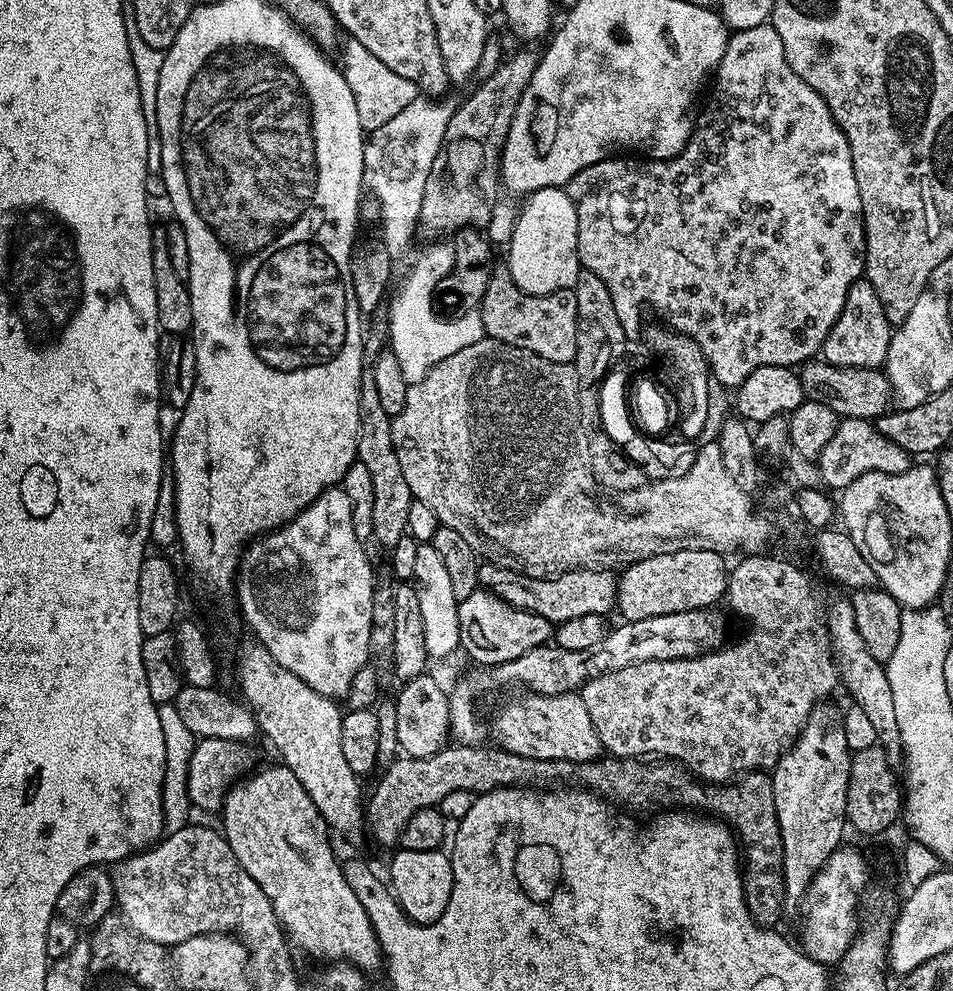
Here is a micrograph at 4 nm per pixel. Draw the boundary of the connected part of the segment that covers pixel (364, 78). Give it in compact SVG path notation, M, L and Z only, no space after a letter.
M345 35L343 37L341 50L342 71L351 93L354 94L359 125L362 126L365 133L371 134L379 127L386 126L386 123L390 122L399 111L410 106L410 103L420 95L419 88L414 86L414 82L395 73L384 62L379 61L370 50L367 50L366 46L362 45L362 42L358 42L353 36Z

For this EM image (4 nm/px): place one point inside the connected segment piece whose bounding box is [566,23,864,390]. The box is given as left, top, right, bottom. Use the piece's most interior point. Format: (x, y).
(748, 240)

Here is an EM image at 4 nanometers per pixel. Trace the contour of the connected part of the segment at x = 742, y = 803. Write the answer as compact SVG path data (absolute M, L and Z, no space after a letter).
M457 744L445 746L438 750L438 754L430 754L430 758L414 758L401 755L392 761L379 773L380 781L376 789L366 800L366 832L369 832L380 844L399 845L400 835L410 820L420 808L435 808L440 805L442 798L450 794L450 790L466 790L483 794L493 792L495 788L511 788L513 786L540 786L543 780L556 780L552 782L572 782L583 786L609 801L624 804L632 808L656 808L652 810L672 810L679 806L684 810L701 810L700 808L713 808L715 815L723 820L738 837L739 847L742 849L742 875L744 877L744 897L750 914L761 926L779 925L780 915L784 912L786 901L784 899L784 851L782 850L782 830L778 826L778 810L774 810L774 790L772 778L767 771L753 770L745 772L735 782L727 786L708 784L705 786L697 780L683 764L661 759L659 762L649 762L644 758L635 756L609 756L597 758L586 764L571 764L568 760L535 760L522 758L518 754L510 754L499 746L484 748L473 744Z

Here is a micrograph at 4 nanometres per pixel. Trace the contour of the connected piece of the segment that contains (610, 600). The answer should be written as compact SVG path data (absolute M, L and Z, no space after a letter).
M484 562L478 570L478 585L483 591L492 592L510 606L526 610L530 614L538 614L555 626L570 622L570 618L583 618L585 614L607 617L608 611L611 613L615 609L617 577L608 572L611 571L604 566L587 566L571 568L569 572L557 576L534 578L506 566Z

